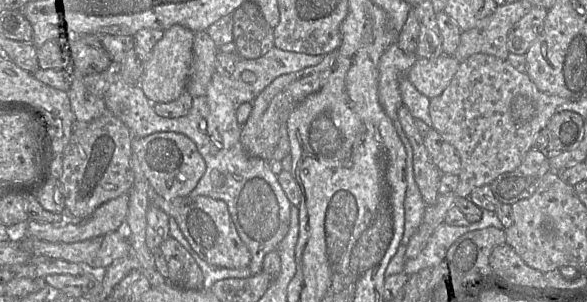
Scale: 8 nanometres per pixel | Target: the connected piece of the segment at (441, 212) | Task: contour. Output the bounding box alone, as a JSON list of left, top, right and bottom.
[404,53,571,263]

